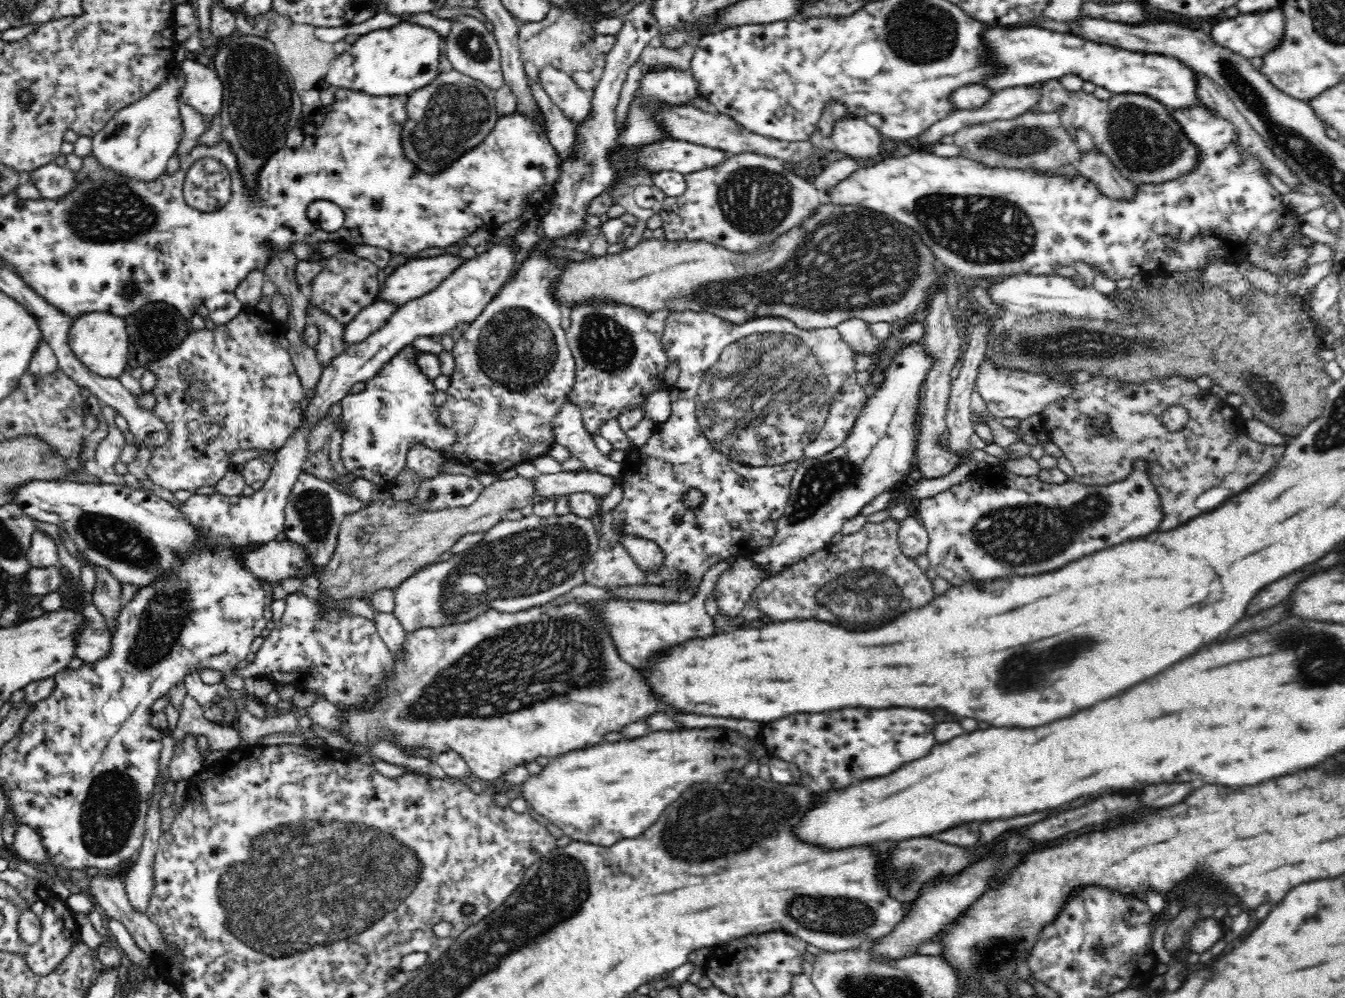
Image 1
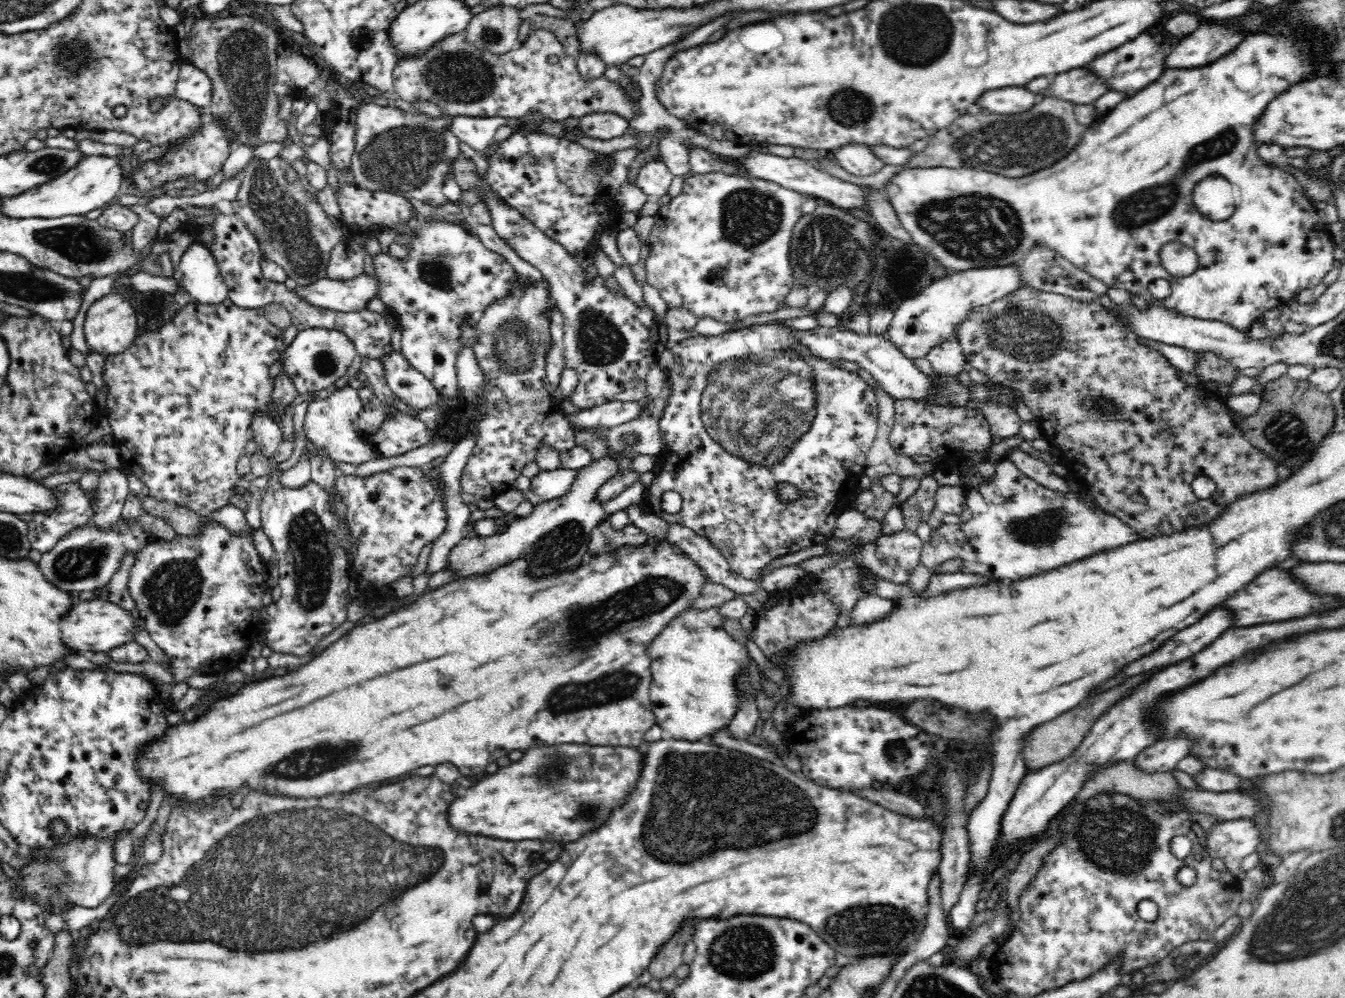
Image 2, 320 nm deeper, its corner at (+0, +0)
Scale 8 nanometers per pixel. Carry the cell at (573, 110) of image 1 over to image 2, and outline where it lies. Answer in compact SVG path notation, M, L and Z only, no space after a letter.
M598 111L580 117L579 126L587 136L610 140L626 133L629 120L615 112Z

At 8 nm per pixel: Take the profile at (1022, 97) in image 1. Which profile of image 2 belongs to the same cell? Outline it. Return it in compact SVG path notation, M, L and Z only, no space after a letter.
M1076 67L1051 78L1047 96L1057 96L1062 100L1077 104L1094 104L1111 88L1093 70Z

